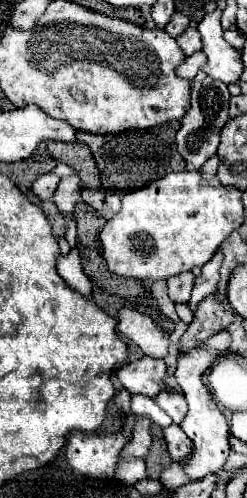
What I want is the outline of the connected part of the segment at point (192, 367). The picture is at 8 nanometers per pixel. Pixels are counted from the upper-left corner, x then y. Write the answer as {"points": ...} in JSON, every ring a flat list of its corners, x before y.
{"points":[[223,328,217,334,213,334,211,338,207,338,205,342,201,342,197,348,179,354,177,370,173,374,175,380,177,380,177,384,183,390,183,396,187,400,187,404,189,404,189,412,187,412,187,416,183,418,183,422,179,426,195,442,195,452,191,454,191,460,187,460,187,464,181,464,181,466,183,466,183,470,193,480,199,480,203,476,209,476,209,474,221,470,223,464,225,464,225,460,227,460,227,456,229,456,229,450,231,450,231,446,229,446,229,424,227,424,227,418,217,408,215,400,211,398,209,390,205,388,205,384,201,380,201,376,213,366,213,362,219,356,225,356,229,352,229,344,231,344,231,336]]}

